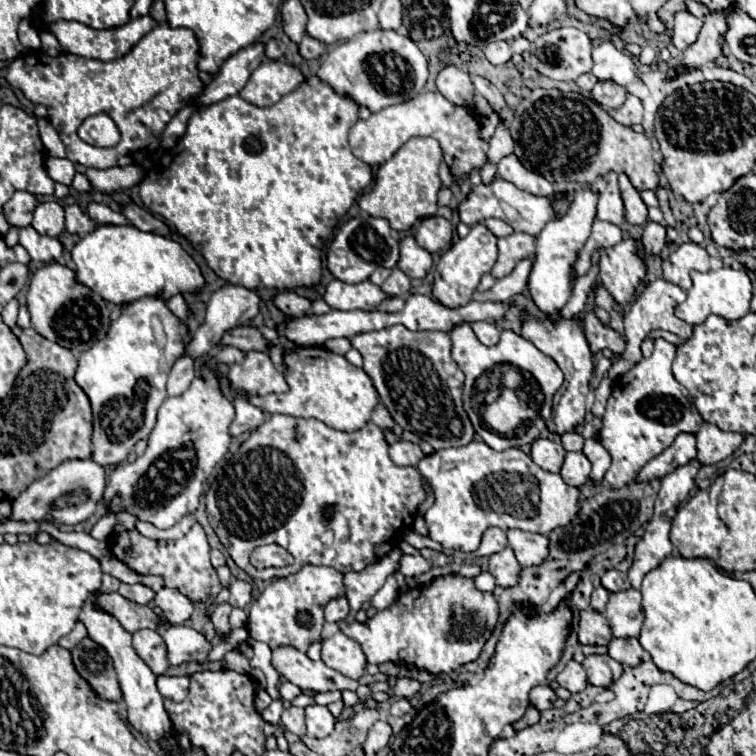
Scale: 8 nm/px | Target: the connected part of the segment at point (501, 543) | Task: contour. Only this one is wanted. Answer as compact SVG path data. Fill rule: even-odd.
M488 528L482 536L480 548L476 550L476 556L490 556L494 552L500 552L506 548L506 532L500 528Z

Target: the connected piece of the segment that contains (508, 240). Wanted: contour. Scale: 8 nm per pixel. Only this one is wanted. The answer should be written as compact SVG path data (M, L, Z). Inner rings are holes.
M514 232L512 236L500 238L498 240L498 260L492 270L492 276L494 278L508 276L520 260L524 260L532 254L534 254L534 238L530 234Z

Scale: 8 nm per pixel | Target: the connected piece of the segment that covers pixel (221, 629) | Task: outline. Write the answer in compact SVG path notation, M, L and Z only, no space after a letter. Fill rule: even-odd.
M228 602L218 604L218 606L214 608L214 612L212 612L210 618L212 618L218 634L230 634L230 632L232 632L232 630L230 630L230 624L228 624L228 614L230 614L230 610L232 610L232 606L230 606Z

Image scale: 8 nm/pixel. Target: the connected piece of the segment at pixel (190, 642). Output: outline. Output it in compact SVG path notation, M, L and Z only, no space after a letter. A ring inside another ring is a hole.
M172 626L164 632L162 638L168 646L168 660L172 666L178 666L182 662L192 662L192 660L202 662L208 658L212 650L204 634L188 626Z

